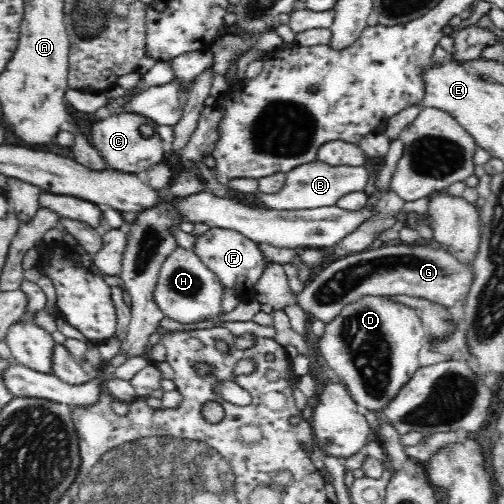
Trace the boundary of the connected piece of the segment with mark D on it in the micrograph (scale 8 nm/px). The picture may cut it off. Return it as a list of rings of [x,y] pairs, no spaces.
[[[364,296],[362,300],[348,304],[327,323],[325,337],[315,340],[326,363],[346,383],[354,400],[375,413],[388,408],[421,368],[418,352],[425,348],[428,337],[428,329],[414,308],[395,302],[388,304],[388,301],[385,296]]]

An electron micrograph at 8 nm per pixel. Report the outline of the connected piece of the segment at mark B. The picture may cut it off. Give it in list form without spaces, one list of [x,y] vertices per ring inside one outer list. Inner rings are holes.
[[[314,160],[286,172],[284,186],[278,194],[264,194],[257,191],[256,198],[267,208],[278,210],[330,207],[336,205],[337,200],[349,192],[362,192],[367,178],[368,172],[362,166],[331,166],[326,162]]]

